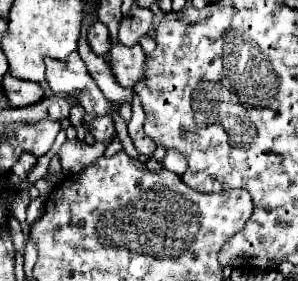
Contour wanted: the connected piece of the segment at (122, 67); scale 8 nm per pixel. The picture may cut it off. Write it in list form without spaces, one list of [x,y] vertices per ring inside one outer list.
[[[118,43],[110,49],[110,55],[112,55],[112,73],[122,87],[134,87],[136,81],[144,77],[144,65],[148,55],[138,43],[132,47]]]

